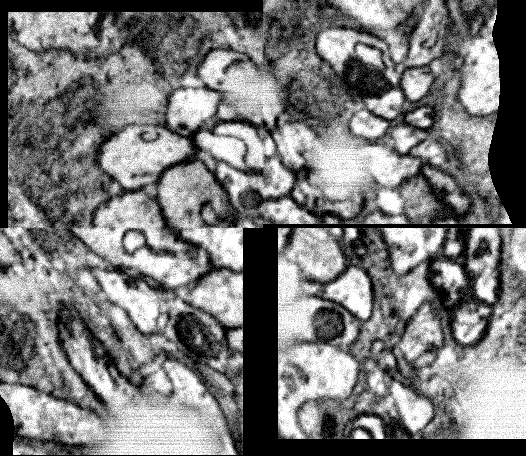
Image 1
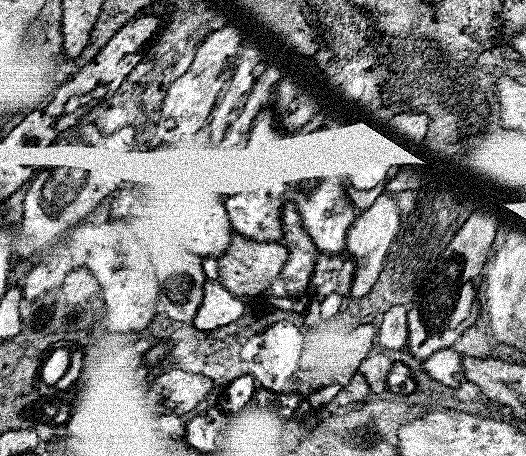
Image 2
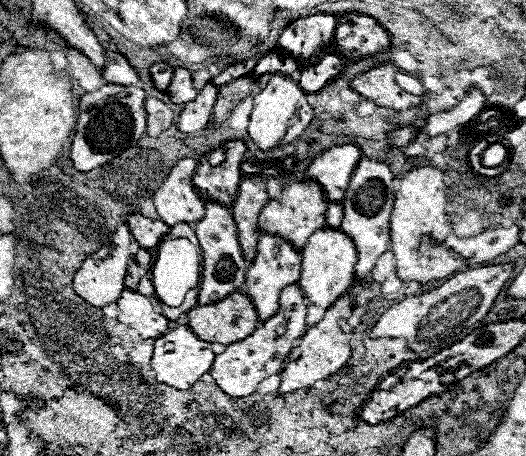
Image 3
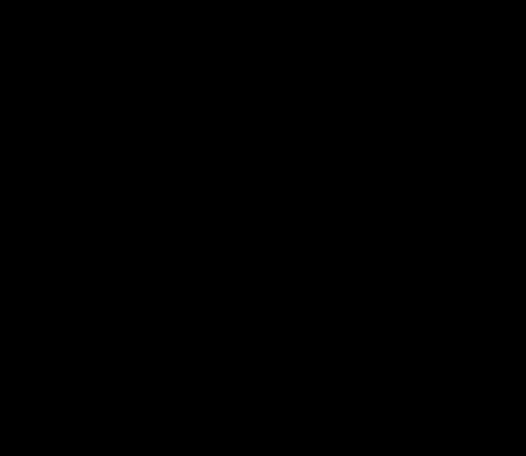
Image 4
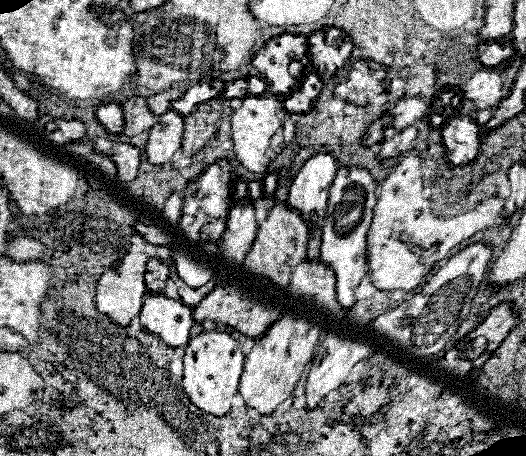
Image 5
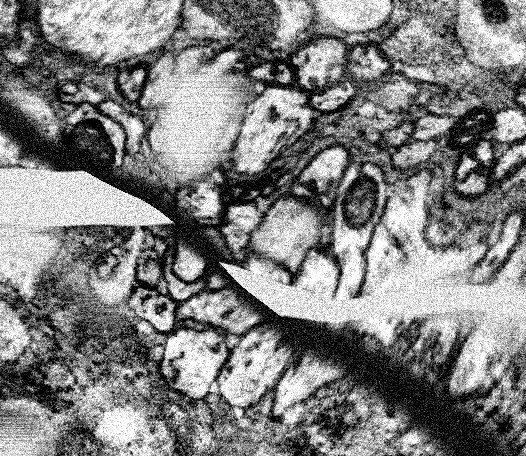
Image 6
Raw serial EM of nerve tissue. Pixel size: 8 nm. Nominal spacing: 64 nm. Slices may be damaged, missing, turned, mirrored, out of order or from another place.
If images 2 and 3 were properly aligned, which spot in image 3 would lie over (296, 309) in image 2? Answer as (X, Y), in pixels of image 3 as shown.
(255, 156)

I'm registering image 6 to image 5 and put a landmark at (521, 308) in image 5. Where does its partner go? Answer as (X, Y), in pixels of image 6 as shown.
(493, 409)

